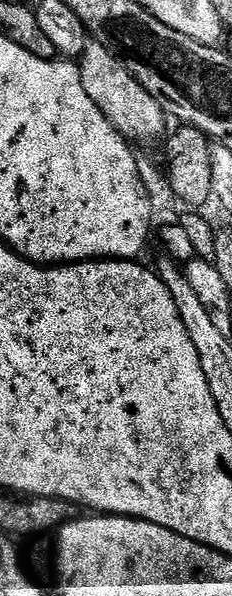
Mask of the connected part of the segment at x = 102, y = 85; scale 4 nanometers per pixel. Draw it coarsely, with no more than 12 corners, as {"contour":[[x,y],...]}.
{"contour":[[103,43],[78,63],[84,93],[126,140],[167,134],[156,97]]}

